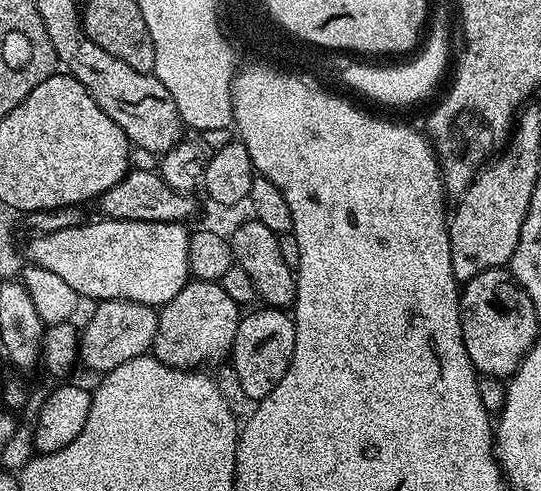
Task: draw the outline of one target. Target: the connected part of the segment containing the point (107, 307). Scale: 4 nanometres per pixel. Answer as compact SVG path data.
M108 300L99 302L93 309L78 337L78 357L82 365L105 373L114 367L129 364L151 350L158 319L151 306L130 300Z

